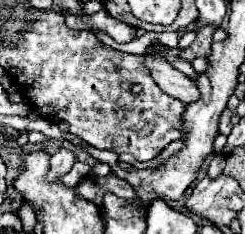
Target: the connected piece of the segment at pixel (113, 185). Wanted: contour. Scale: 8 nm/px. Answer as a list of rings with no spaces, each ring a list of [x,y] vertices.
[[[109,173],[105,177],[85,177],[83,181],[79,181],[75,191],[77,191],[77,197],[95,203],[99,207],[99,211],[103,207],[103,195],[107,195],[107,193],[113,193],[121,199],[135,199],[133,187],[125,179],[115,177],[113,173]]]

